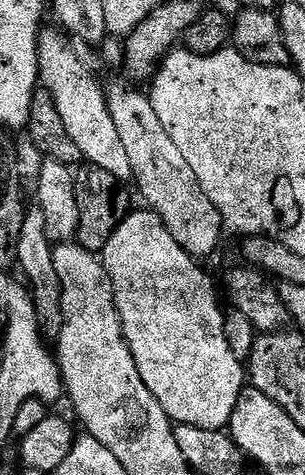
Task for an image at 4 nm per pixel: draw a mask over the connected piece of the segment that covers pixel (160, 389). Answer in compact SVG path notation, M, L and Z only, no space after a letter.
M141 209L123 214L118 221L118 228L112 233L108 245L100 252L100 262L106 271L106 278L110 284L110 290L114 293L114 304L118 306L120 321L122 322L122 332L126 338L128 349L136 361L136 369L140 369L140 377L144 377L144 385L148 385L148 393L160 401L160 409L168 413L171 423L177 425L196 425L196 429L208 429L209 431L220 431L230 426L230 418L236 409L238 399L242 396L244 384L248 375L244 370L244 363L237 359L230 352L230 339L226 336L226 319L222 316L222 311L218 308L218 299L214 296L214 287L206 280L206 275L197 267L195 256L189 255L180 245L176 245L176 237L168 233L168 229L158 220L158 216L149 209Z

